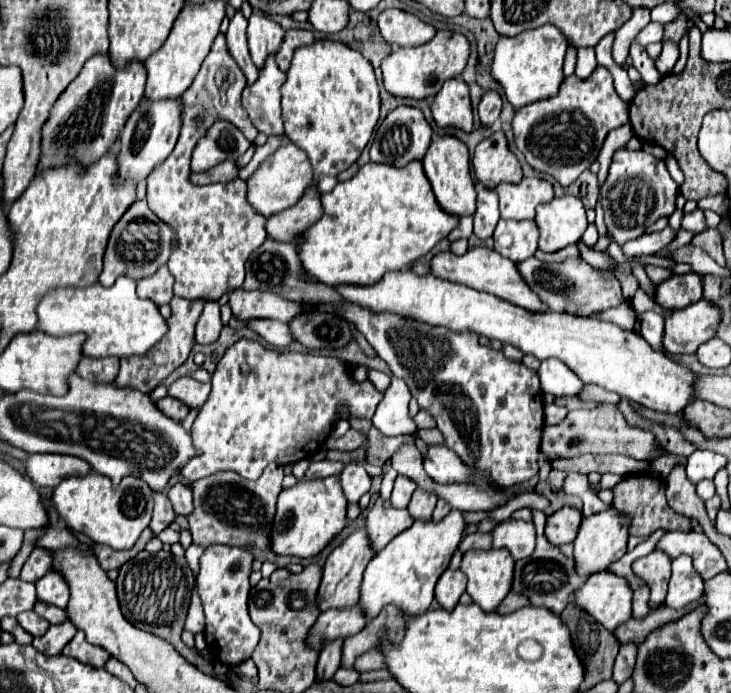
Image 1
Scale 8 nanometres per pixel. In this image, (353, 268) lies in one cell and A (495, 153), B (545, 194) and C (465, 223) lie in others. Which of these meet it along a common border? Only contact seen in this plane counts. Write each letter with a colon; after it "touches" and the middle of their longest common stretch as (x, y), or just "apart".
A: apart
B: apart
C: touches (453, 228)

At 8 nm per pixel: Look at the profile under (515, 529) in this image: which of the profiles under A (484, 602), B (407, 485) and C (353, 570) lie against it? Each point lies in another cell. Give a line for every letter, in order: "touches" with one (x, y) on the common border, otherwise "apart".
A: touches (506, 550)
B: apart
C: apart

